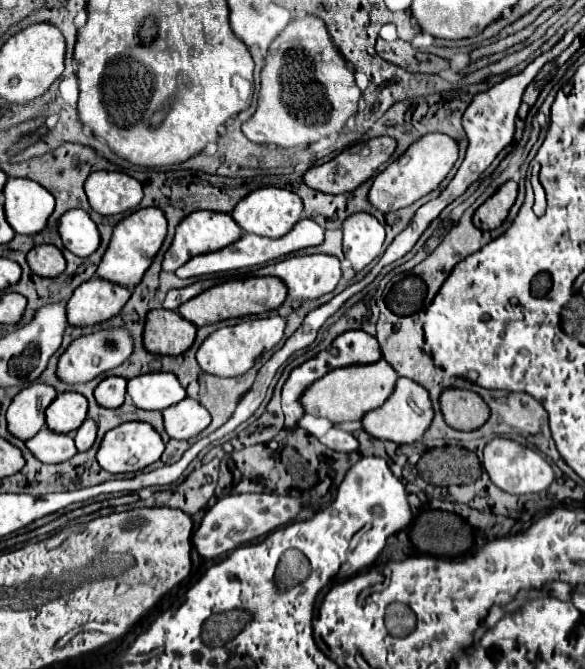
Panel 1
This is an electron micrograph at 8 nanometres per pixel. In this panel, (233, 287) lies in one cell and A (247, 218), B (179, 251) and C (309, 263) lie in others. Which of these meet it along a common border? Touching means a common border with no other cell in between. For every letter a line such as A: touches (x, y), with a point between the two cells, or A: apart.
A: apart
B: apart
C: touches (275, 277)

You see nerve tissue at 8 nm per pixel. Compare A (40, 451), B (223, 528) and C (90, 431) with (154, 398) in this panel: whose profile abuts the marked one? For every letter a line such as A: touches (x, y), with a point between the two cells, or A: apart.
A: apart
B: apart
C: apart

